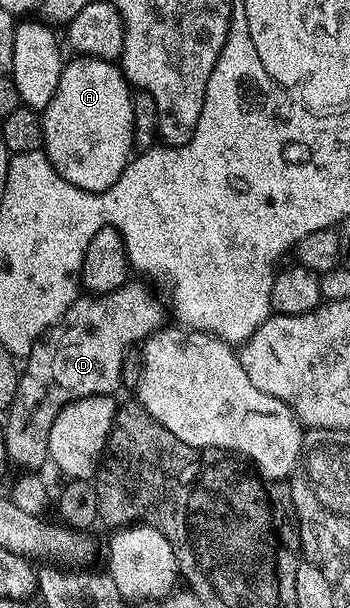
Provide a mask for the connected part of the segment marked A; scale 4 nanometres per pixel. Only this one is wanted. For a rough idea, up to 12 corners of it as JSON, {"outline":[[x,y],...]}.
{"outline":[[73,56],[40,115],[63,180],[102,194],[134,149],[120,65]]}

